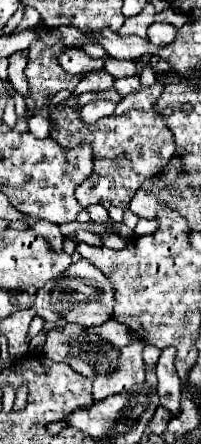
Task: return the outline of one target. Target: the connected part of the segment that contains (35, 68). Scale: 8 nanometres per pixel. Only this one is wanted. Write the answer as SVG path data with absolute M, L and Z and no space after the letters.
M34 42L34 46L30 46L28 50L30 58L24 74L30 88L28 94L36 100L36 112L40 112L44 100L52 98L62 88L74 90L76 84L82 80L82 76L68 74L58 64L58 56L66 50L62 44L48 46L44 42Z

